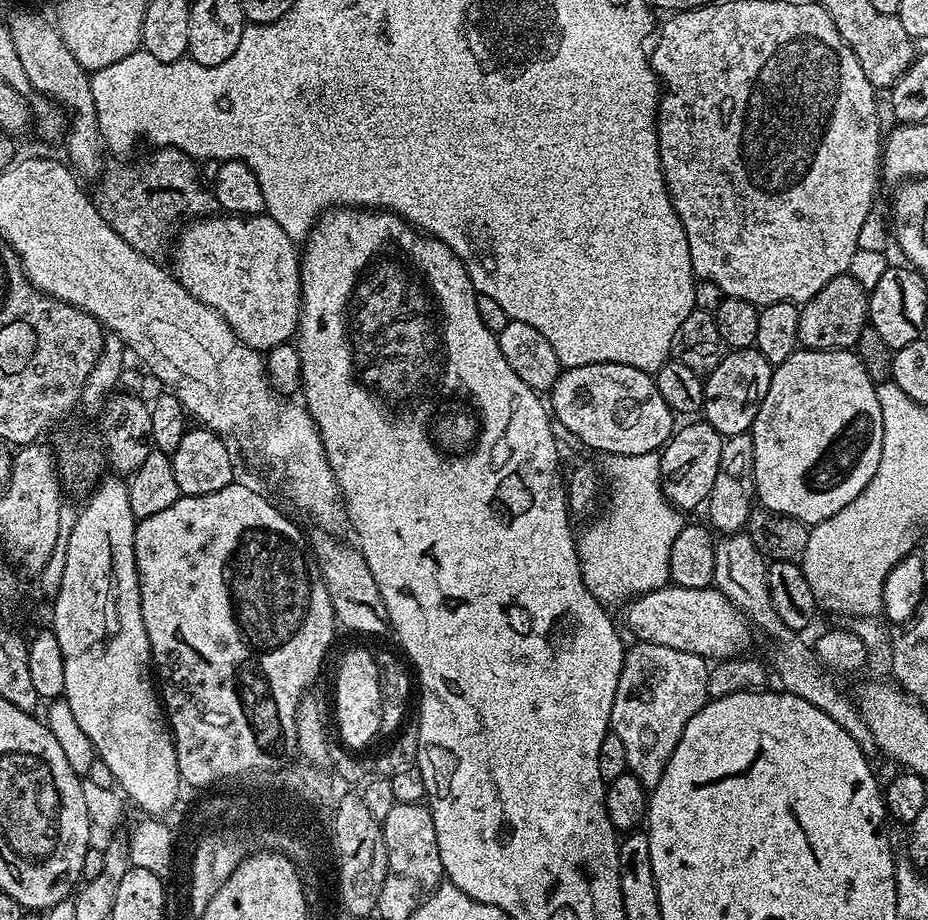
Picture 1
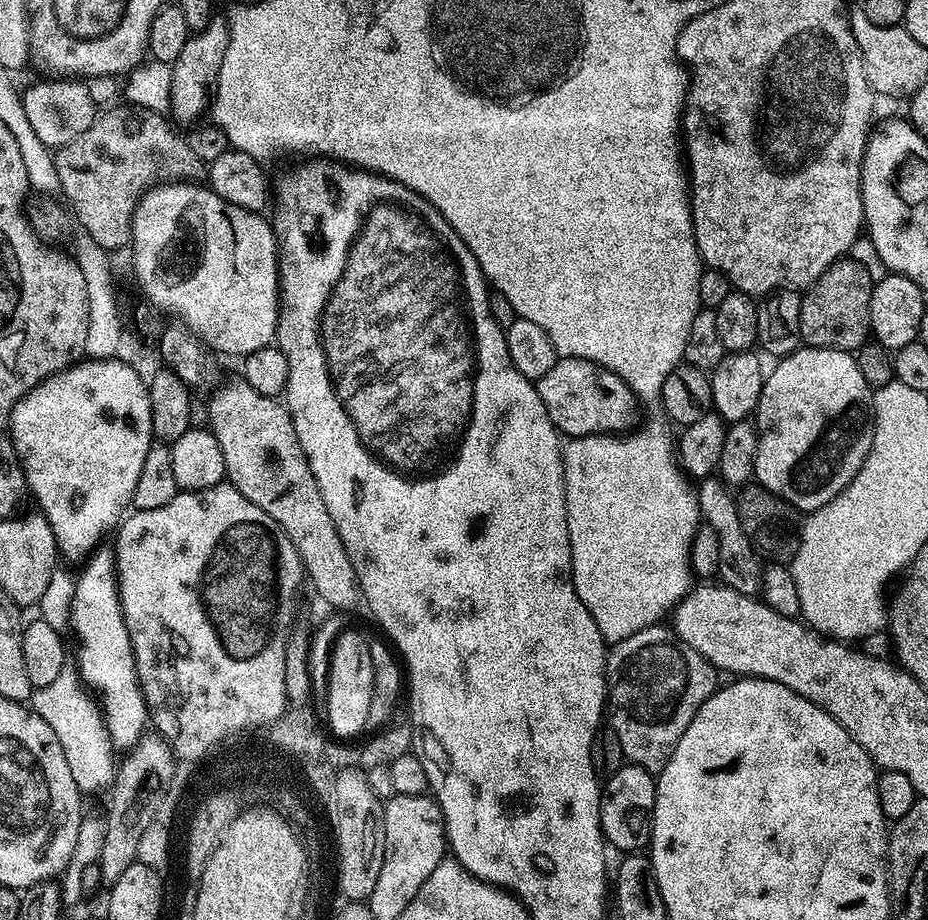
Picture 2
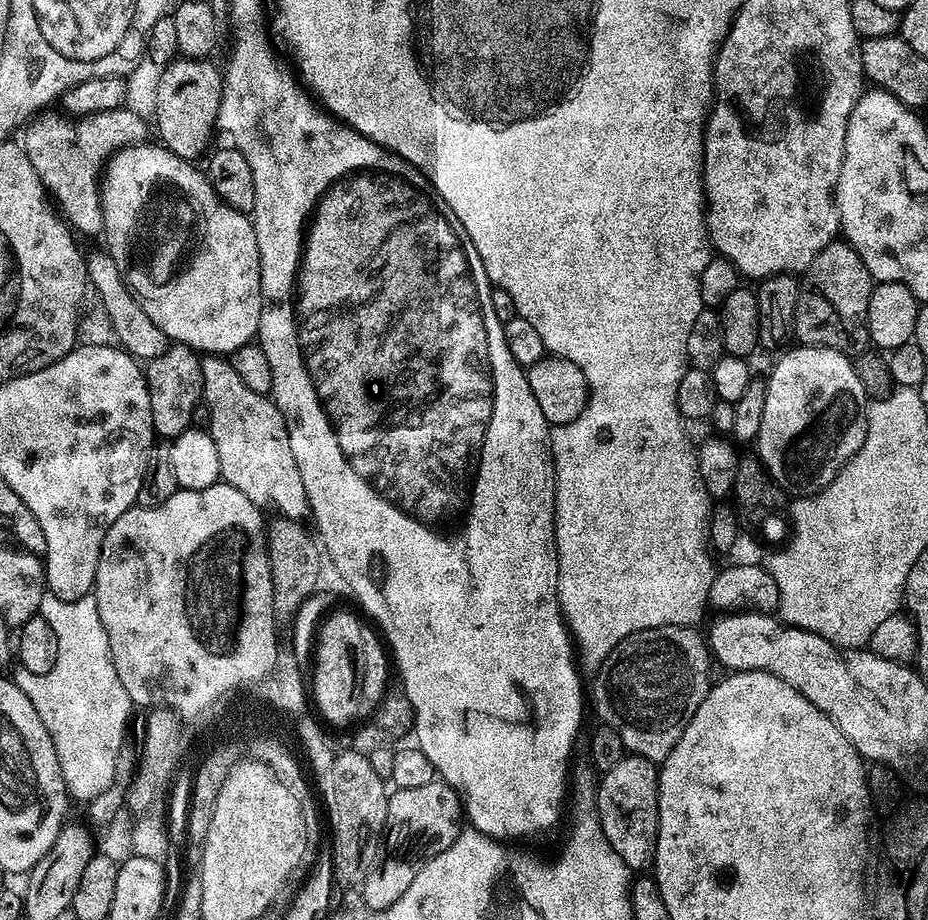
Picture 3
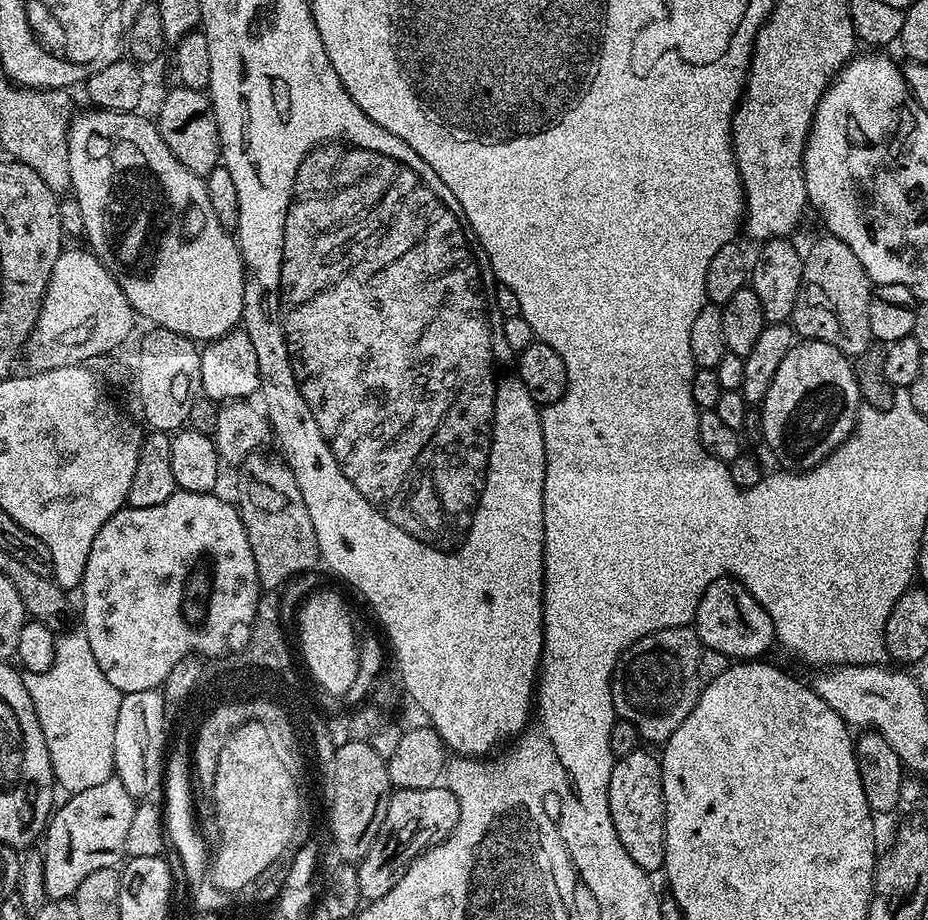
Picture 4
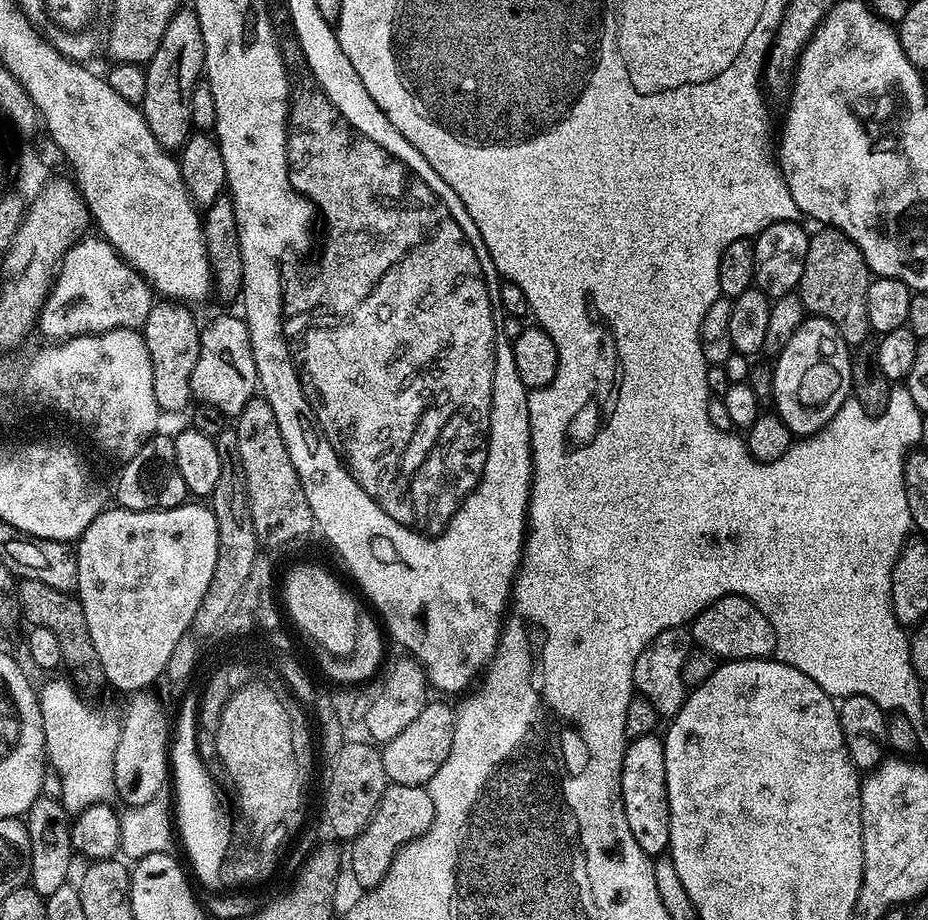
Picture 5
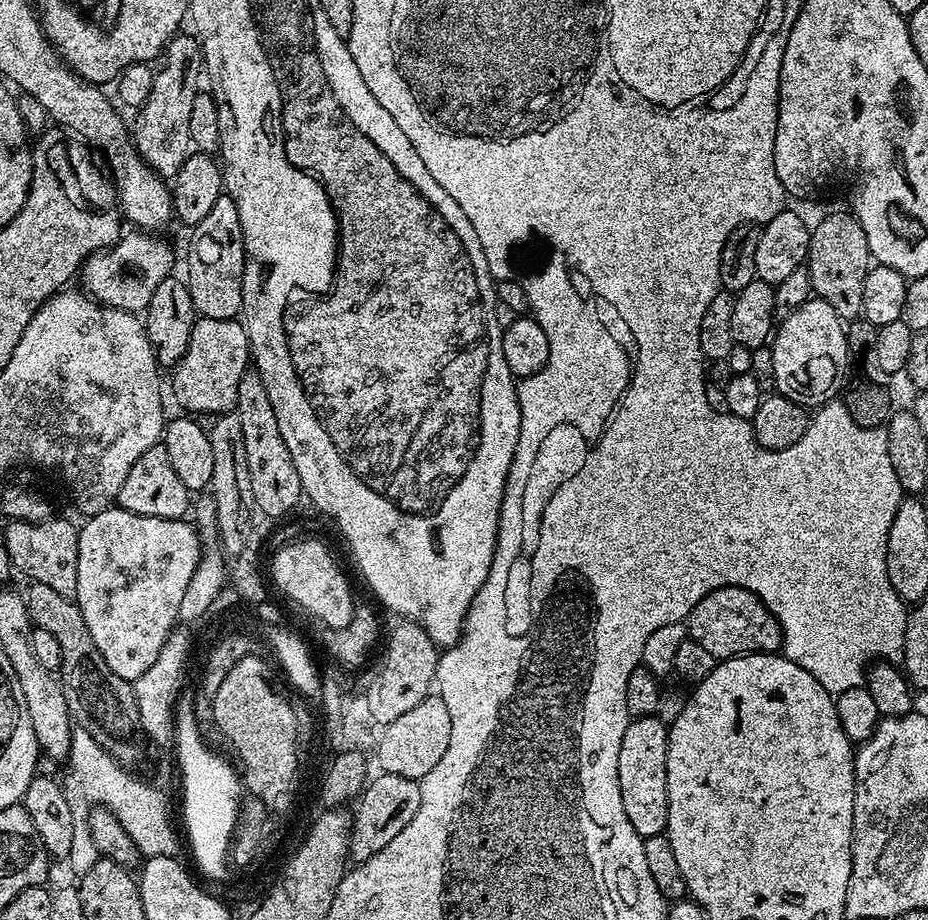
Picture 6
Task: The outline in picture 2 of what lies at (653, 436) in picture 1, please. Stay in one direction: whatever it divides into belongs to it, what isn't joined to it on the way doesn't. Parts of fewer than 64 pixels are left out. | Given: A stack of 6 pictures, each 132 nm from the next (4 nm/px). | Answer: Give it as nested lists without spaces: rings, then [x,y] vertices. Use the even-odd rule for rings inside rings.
[[[565,356],[557,359],[556,364],[550,366],[550,371],[540,380],[535,381],[535,385],[542,398],[542,406],[546,406],[546,414],[550,414],[550,422],[557,432],[568,438],[623,433],[629,427],[627,424],[631,422],[632,415],[636,412],[634,404],[636,400],[628,384],[610,370],[582,358]]]

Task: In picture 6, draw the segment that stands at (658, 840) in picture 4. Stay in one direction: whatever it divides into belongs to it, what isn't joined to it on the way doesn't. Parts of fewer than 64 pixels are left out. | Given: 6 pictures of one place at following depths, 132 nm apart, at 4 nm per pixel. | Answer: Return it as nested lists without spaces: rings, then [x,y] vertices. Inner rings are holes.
[[[658,715],[629,719],[626,734],[622,734],[622,750],[618,750],[622,807],[626,809],[626,818],[630,818],[630,826],[634,826],[642,837],[661,835],[668,827],[668,730],[669,725],[664,724]]]

